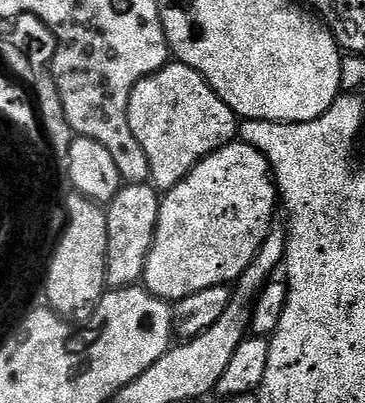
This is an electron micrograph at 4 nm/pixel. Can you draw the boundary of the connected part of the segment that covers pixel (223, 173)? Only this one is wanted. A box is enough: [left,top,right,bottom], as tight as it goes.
[142,142,280,302]

